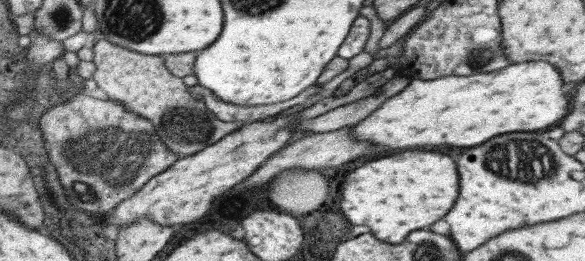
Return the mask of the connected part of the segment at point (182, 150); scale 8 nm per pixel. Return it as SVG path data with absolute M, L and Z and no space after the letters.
M105 37L95 44L93 52L93 61L97 64L93 80L97 83L97 86L107 94L110 100L121 102L124 105L124 110L137 114L152 123L159 139L163 141L167 149L175 152L180 157L194 154L206 148L209 144L214 144L229 132L243 125L241 122L222 122L218 120L214 113L205 107L202 100L194 99L193 90L184 85L180 77L167 71L166 61L162 55L148 55L130 51L114 44Z

